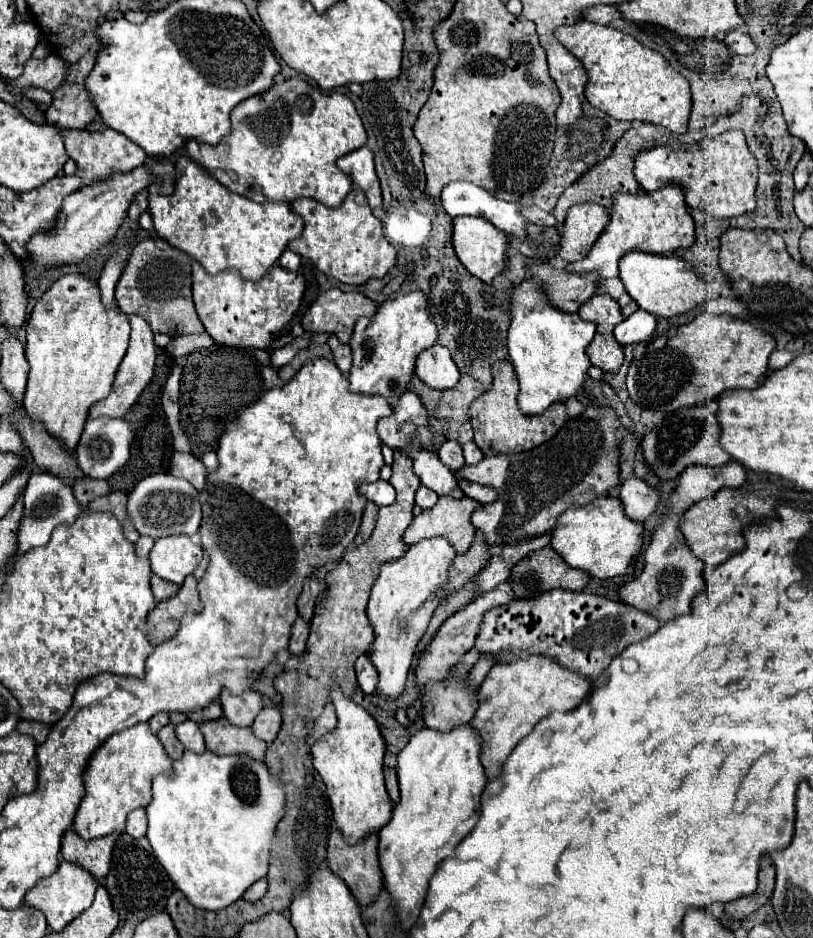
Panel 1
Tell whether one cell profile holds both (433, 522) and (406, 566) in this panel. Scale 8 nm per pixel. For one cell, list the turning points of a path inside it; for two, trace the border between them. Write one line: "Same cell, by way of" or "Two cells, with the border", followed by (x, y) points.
Two cells, with the border (408, 547), (414, 546), (414, 544), (422, 540), (440, 537), (449, 542), (449, 545), (454, 548), (457, 555)

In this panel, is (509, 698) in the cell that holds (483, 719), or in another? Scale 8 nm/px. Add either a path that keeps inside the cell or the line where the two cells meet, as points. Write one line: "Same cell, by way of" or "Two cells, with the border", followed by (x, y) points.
Same cell, by way of (494, 706)

